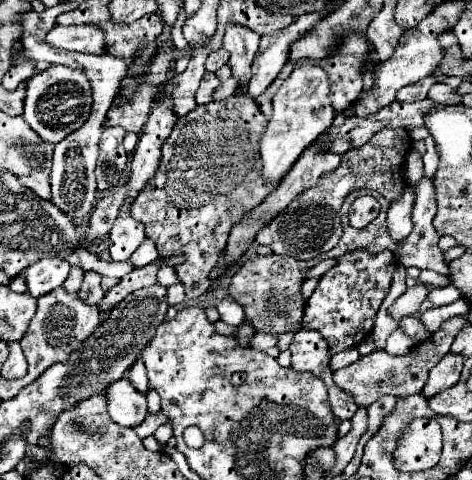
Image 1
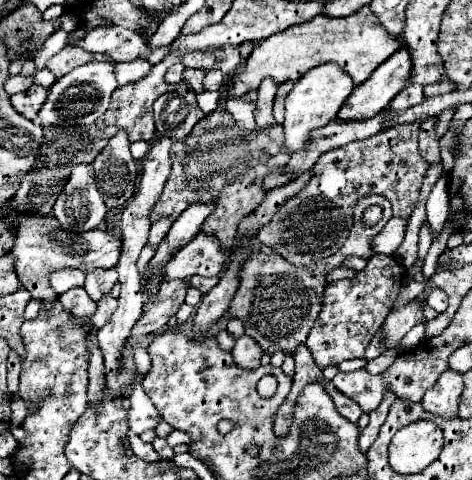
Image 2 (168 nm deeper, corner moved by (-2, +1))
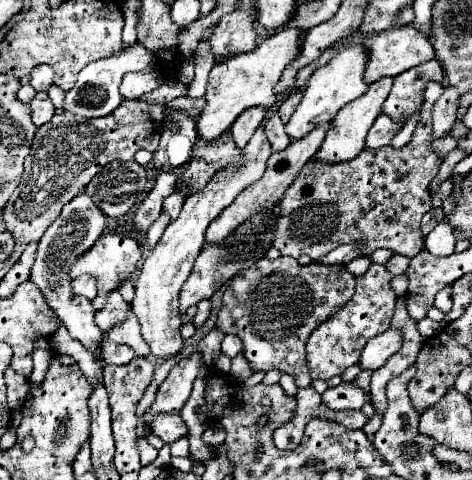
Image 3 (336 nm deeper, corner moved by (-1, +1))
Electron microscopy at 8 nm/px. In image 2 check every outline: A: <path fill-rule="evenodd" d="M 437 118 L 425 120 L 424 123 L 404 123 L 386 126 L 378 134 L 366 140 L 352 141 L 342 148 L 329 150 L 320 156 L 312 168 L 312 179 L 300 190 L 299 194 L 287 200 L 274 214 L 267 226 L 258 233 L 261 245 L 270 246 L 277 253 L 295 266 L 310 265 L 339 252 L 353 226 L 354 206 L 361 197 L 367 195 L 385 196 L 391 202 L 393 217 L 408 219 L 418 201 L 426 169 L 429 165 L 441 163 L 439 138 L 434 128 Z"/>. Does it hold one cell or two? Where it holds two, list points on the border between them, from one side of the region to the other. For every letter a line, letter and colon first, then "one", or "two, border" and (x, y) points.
A: two, border (421, 123), (418, 131), (417, 146), (419, 155), (428, 165)

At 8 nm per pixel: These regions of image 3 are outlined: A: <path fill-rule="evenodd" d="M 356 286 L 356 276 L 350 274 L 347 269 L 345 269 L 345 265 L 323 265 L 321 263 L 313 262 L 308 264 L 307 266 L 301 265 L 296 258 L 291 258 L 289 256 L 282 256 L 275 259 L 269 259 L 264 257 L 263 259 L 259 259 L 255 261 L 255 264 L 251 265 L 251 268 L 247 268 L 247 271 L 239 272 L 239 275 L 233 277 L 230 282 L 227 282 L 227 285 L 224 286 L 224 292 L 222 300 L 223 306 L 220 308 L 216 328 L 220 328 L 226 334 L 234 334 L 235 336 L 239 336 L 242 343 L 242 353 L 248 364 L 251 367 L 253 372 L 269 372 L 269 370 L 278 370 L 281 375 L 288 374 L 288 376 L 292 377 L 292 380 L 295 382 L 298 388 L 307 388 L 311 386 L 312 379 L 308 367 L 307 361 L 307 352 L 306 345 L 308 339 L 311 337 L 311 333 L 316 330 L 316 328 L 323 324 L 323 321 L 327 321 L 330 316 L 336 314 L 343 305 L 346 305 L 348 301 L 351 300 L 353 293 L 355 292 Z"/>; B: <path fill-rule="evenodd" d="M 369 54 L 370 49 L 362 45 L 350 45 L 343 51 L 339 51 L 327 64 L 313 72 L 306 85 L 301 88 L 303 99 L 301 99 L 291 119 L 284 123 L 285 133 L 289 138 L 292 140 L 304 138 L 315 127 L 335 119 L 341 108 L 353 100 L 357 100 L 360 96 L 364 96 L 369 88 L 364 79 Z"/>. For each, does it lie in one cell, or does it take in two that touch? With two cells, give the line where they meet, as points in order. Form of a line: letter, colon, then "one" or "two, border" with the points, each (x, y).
A: one
B: one

